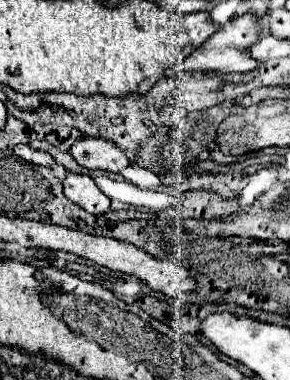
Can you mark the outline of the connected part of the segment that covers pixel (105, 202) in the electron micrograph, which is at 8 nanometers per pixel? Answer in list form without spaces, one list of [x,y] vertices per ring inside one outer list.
[[[68,173],[64,179],[64,195],[92,215],[104,215],[110,209],[110,199],[88,175]]]

